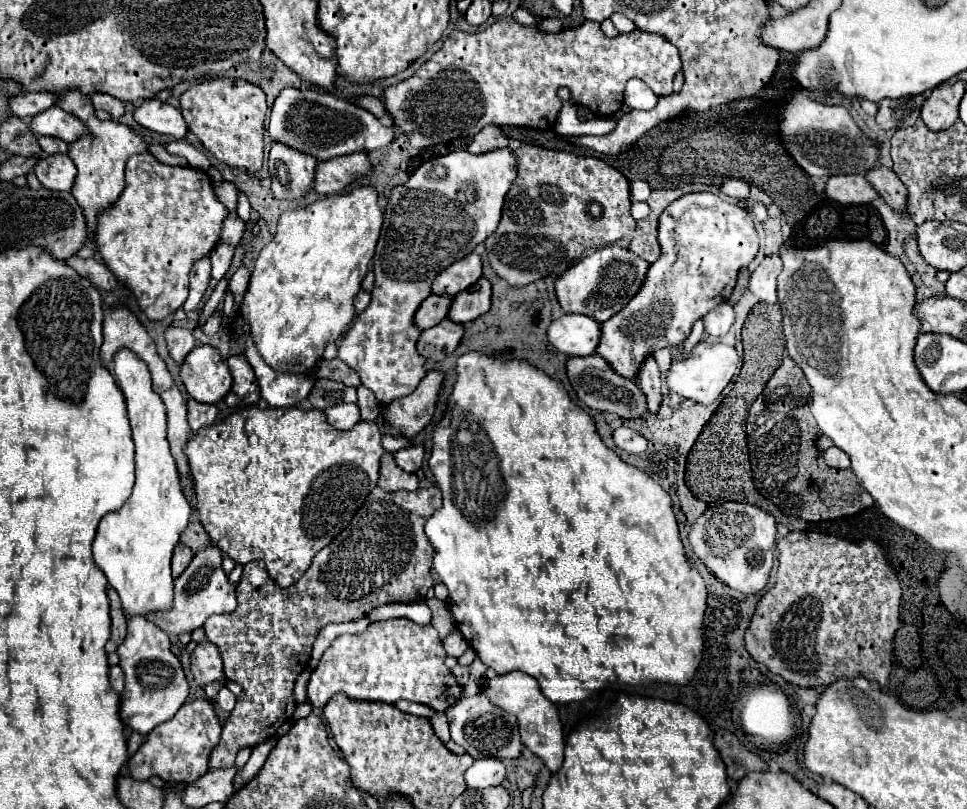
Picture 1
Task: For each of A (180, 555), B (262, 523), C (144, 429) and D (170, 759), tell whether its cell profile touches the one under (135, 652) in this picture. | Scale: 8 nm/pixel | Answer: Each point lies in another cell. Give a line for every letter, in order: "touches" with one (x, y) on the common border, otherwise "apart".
A: apart
B: apart
C: touches (137, 615)
D: touches (167, 720)

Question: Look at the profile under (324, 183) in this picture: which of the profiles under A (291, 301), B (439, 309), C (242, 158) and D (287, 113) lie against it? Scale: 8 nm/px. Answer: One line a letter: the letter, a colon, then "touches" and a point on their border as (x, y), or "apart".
A: touches (331, 194)
B: apart
C: apart
D: touches (342, 156)

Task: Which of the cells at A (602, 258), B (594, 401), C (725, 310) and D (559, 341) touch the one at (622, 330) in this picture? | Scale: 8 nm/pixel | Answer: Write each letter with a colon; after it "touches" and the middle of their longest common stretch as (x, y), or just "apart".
A: touches (631, 298)
B: touches (613, 368)
C: touches (714, 307)
D: touches (599, 338)

